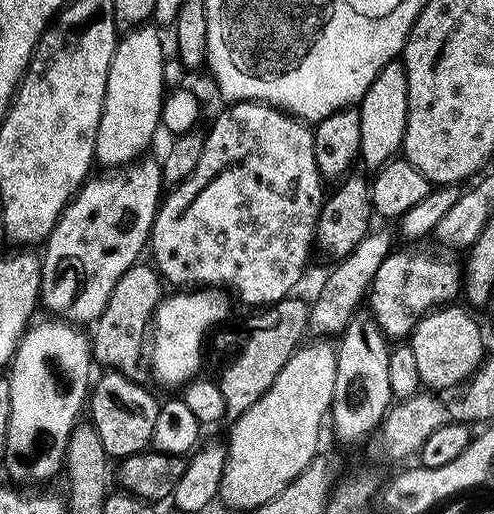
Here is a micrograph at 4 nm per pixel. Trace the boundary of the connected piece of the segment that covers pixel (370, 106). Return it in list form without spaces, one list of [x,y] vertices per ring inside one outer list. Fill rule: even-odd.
[[[400,60],[382,64],[379,75],[367,87],[359,102],[361,111],[361,156],[364,168],[376,171],[398,156],[405,140],[407,123],[407,75]]]

